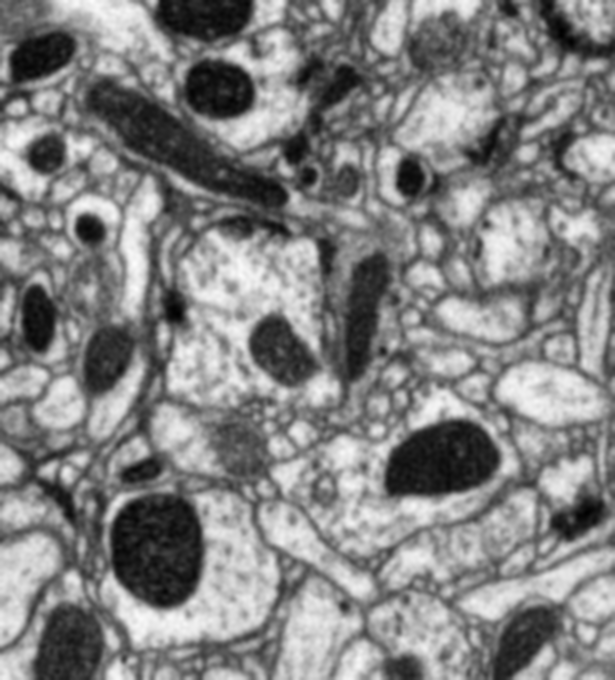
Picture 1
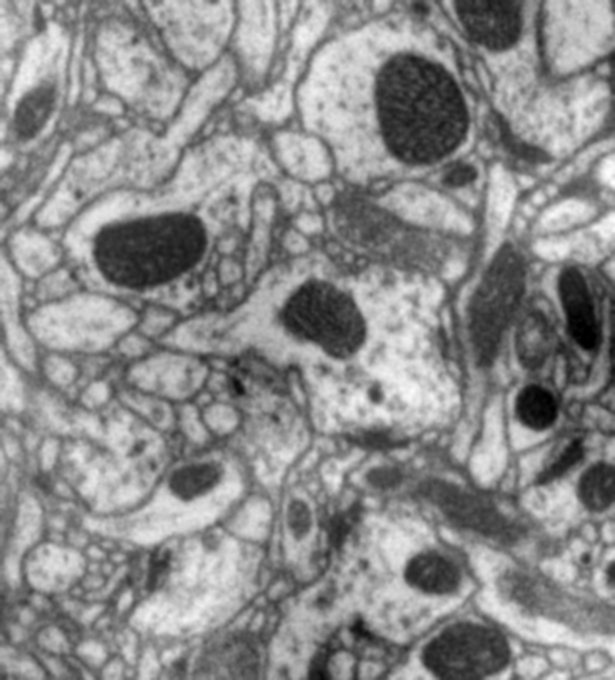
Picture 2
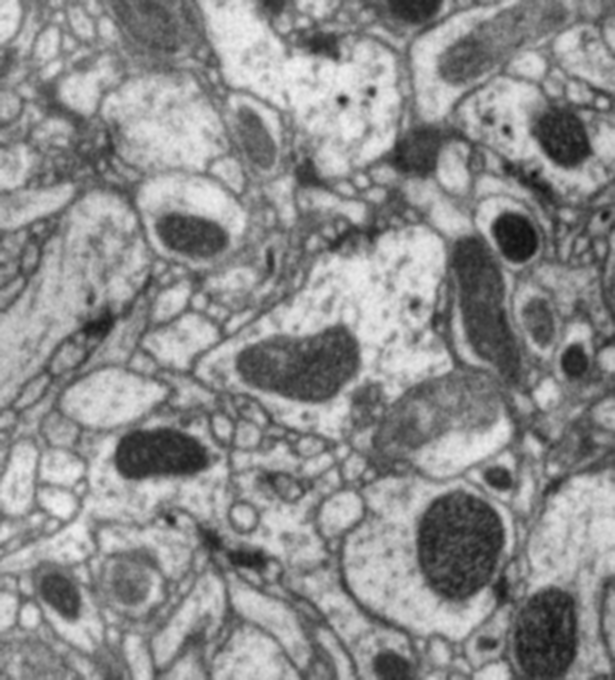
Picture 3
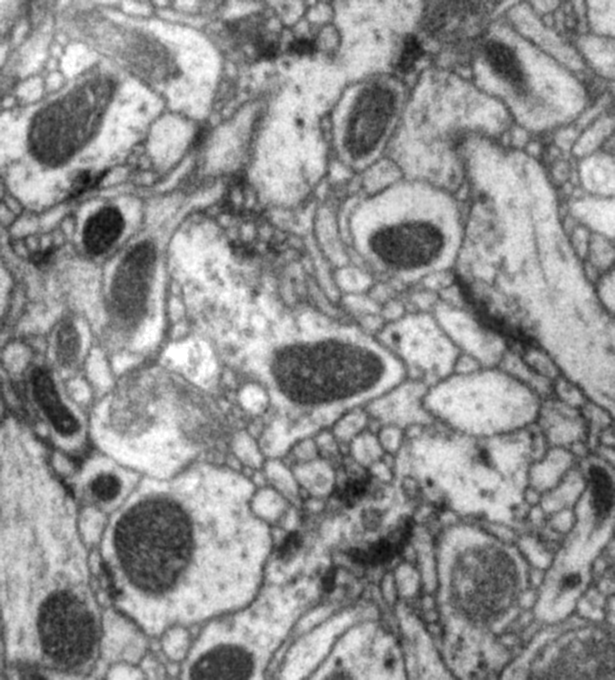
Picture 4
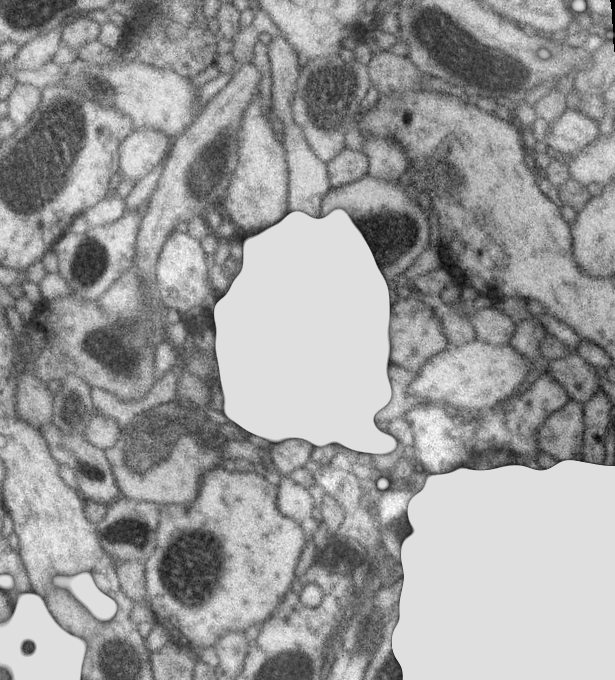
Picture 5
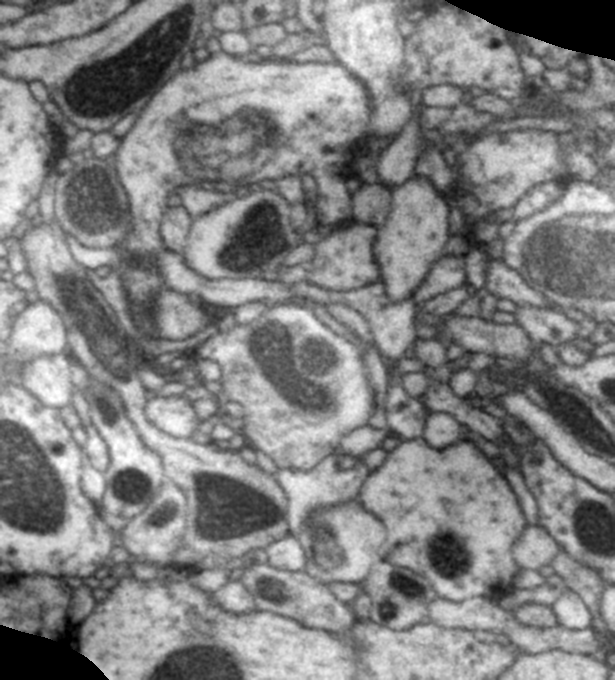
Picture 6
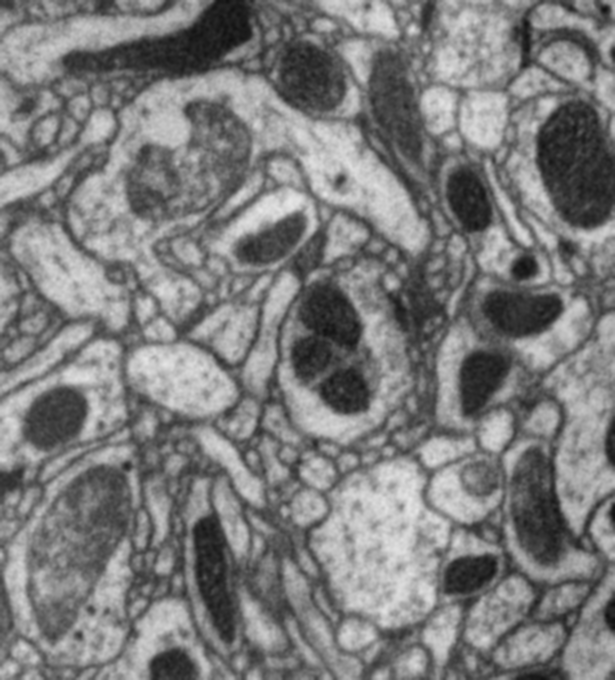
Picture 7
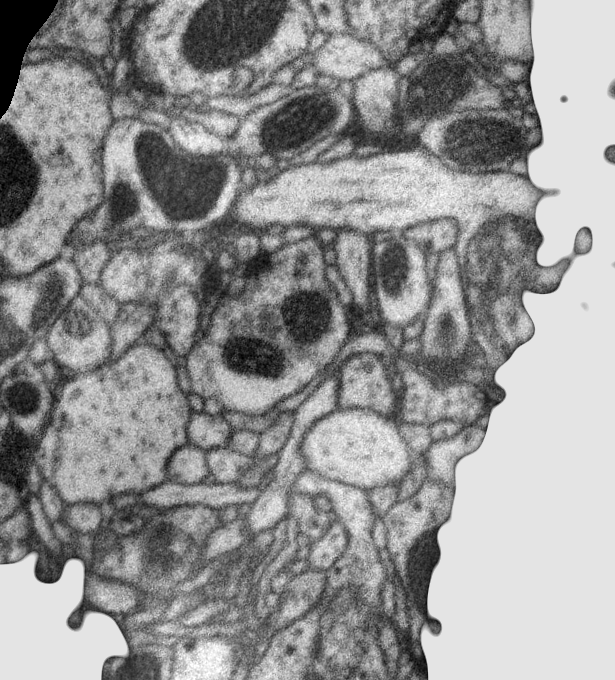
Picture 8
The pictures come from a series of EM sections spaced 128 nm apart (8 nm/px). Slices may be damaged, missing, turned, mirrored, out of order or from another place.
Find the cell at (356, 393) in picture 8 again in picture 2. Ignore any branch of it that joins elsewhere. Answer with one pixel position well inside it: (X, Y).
(176, 376)

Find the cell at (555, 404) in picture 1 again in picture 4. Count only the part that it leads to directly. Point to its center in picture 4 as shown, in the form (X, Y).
(488, 402)

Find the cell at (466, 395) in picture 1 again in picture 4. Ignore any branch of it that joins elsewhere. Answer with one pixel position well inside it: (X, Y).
(401, 407)

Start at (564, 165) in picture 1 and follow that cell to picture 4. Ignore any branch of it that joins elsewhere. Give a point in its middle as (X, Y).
(602, 174)

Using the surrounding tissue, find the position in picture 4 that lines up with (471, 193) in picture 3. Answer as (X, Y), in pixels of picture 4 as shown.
(143, 193)

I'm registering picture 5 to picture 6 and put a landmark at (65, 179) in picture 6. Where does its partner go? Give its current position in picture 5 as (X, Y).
(332, 50)

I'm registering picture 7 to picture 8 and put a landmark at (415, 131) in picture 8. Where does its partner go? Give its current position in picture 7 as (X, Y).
(369, 114)

